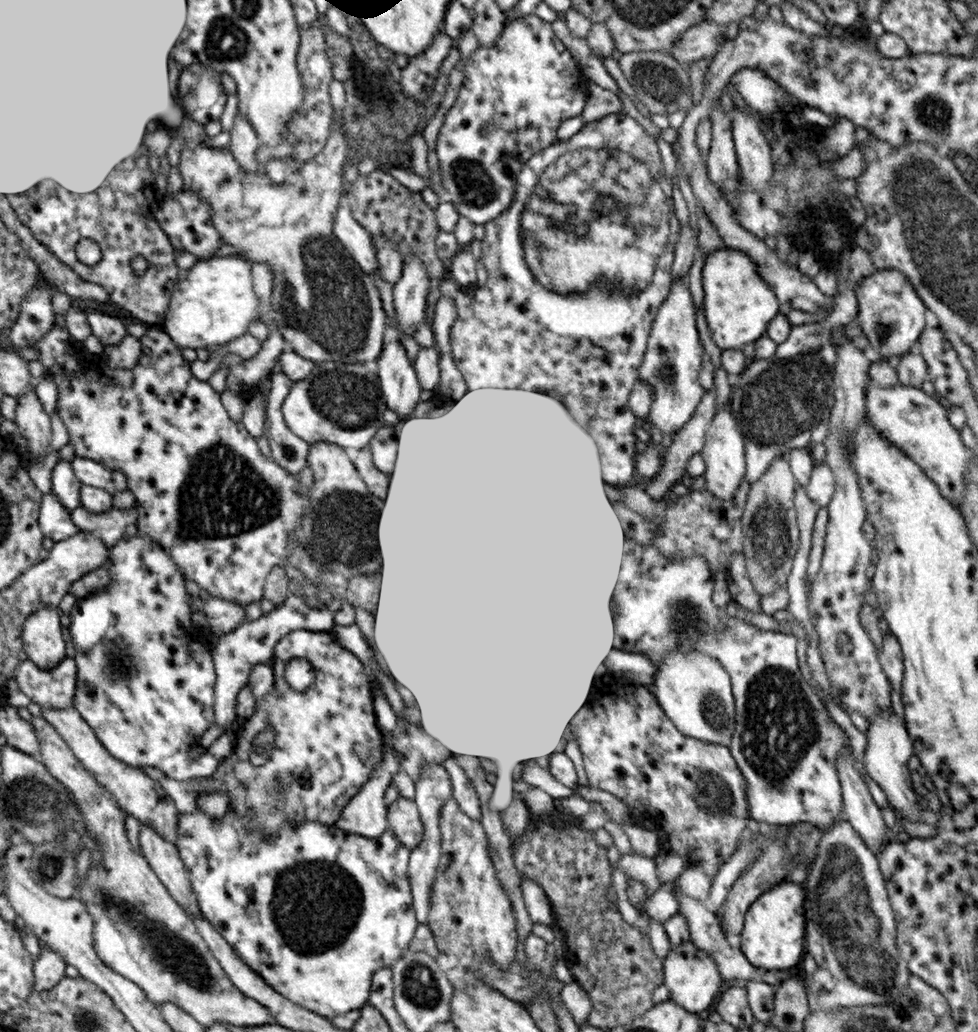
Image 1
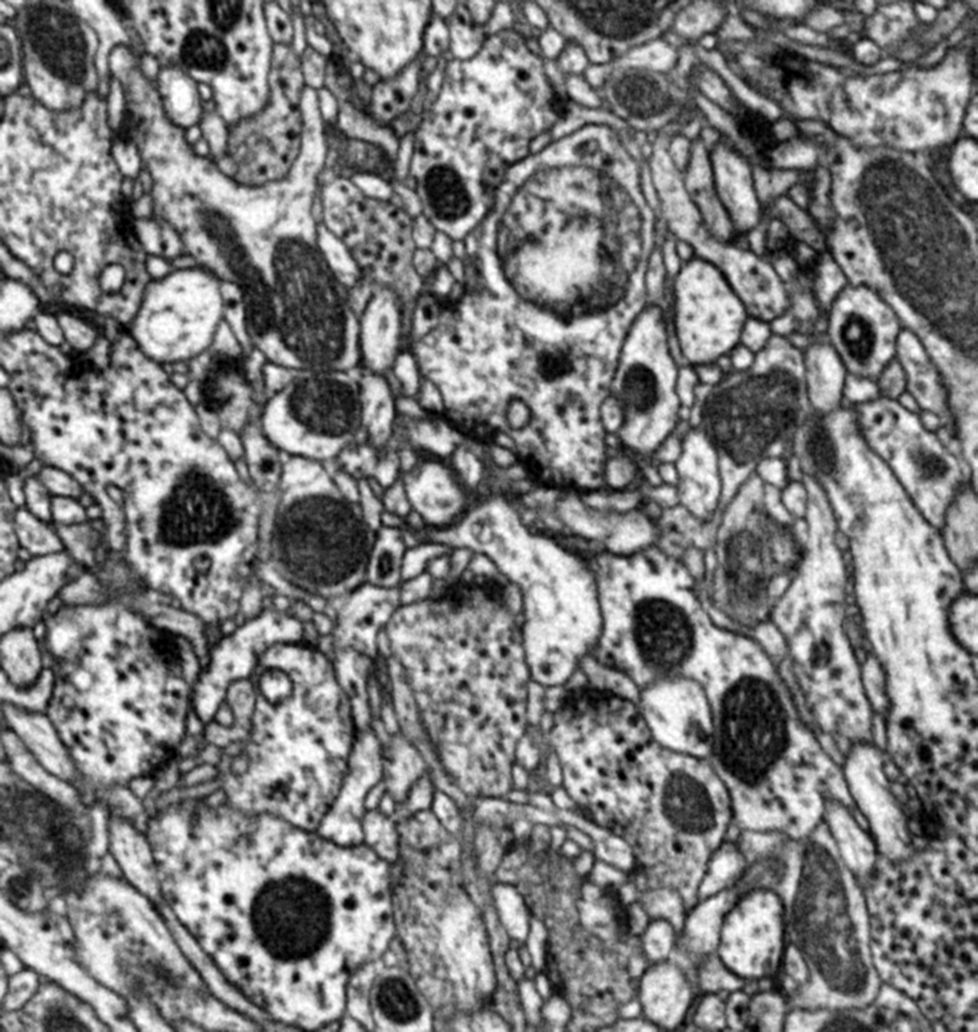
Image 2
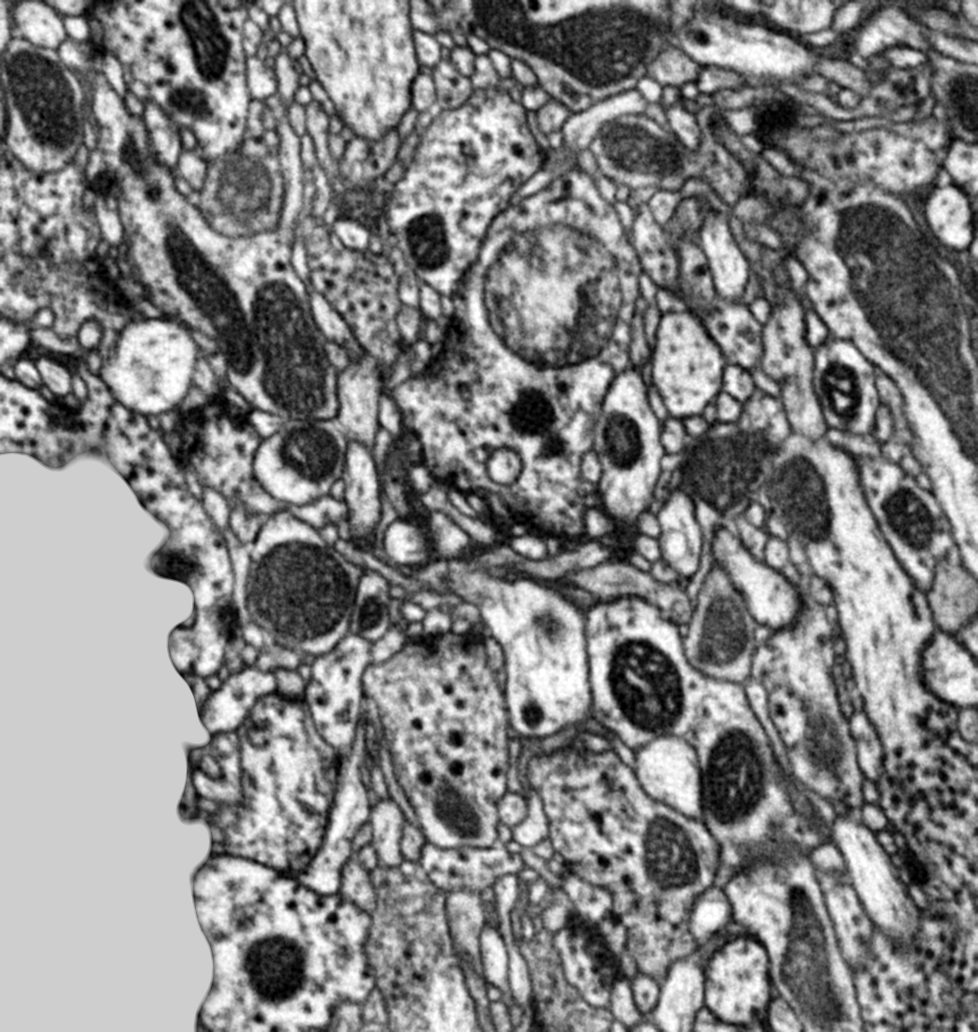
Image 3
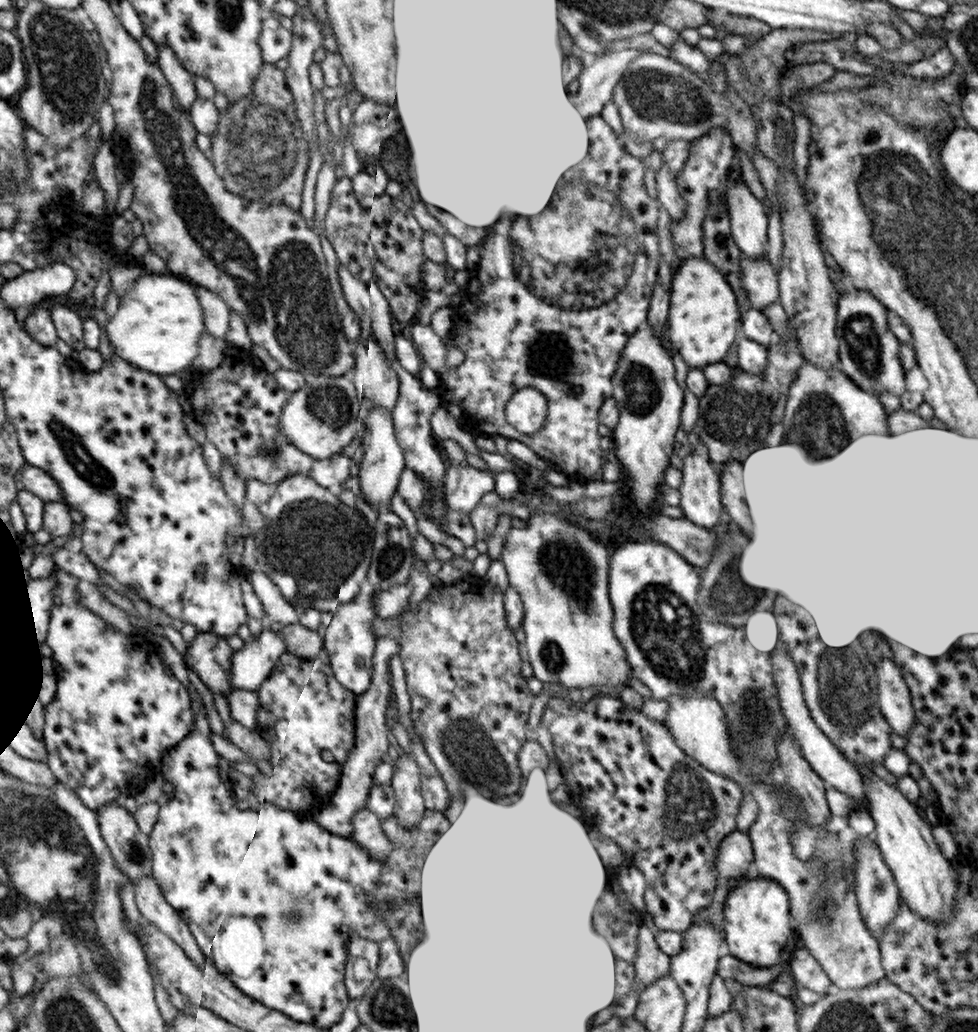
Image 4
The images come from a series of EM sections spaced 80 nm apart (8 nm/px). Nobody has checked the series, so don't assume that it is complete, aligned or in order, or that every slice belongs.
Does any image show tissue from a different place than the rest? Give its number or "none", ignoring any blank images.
none

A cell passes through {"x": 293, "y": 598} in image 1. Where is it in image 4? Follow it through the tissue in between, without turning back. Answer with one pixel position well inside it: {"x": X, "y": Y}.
{"x": 251, "y": 666}

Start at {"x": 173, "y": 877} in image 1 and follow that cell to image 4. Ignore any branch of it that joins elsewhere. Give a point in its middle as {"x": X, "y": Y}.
{"x": 130, "y": 846}

